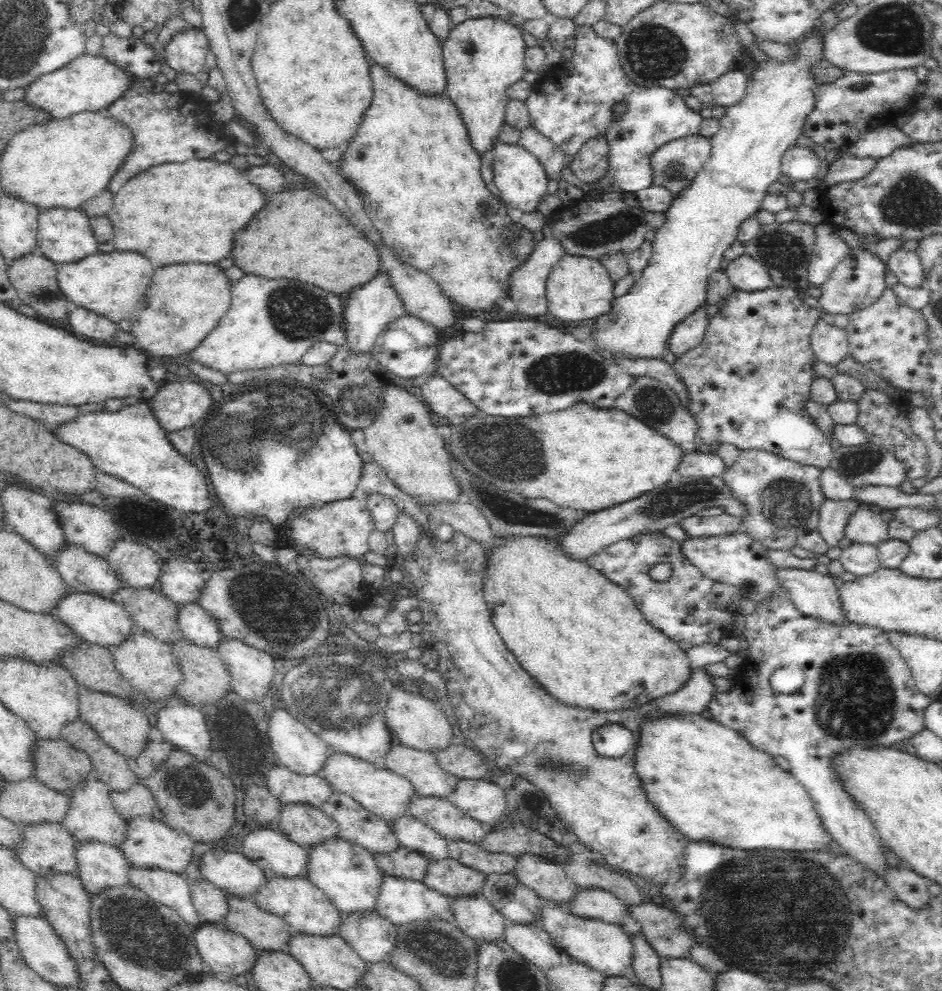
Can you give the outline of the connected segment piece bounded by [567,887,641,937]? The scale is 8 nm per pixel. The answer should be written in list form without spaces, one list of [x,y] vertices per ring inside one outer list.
[[[579,888],[567,906],[576,916],[621,926],[631,937],[641,933],[641,924],[632,918],[627,905],[603,888]]]

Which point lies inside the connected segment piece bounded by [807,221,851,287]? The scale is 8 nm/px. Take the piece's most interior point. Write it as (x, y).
(829, 249)

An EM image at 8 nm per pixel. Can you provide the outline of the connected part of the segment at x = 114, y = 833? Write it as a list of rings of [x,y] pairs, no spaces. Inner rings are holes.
[[[94,775],[86,777],[70,794],[68,812],[65,813],[61,825],[77,840],[100,841],[119,848],[125,839],[128,828],[127,821],[119,815],[110,796],[111,790],[104,782],[98,781]]]

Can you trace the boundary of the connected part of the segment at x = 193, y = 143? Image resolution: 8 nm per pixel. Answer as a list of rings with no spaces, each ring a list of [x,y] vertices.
[[[136,77],[128,90],[119,99],[116,99],[111,106],[99,111],[108,117],[112,117],[112,119],[120,121],[120,124],[127,125],[135,138],[130,154],[120,164],[116,174],[112,176],[112,180],[108,184],[108,190],[118,192],[118,188],[122,188],[132,176],[144,172],[150,166],[156,166],[156,164],[162,164],[162,162],[184,162],[188,158],[213,158],[212,154],[218,152],[218,150],[224,150],[230,144],[231,139],[233,143],[235,142],[233,138],[224,134],[223,124],[218,124],[218,122],[214,122],[214,118],[210,118],[210,114],[208,114],[209,106],[206,106],[206,102],[198,104],[196,98],[192,98],[192,95],[193,93],[186,94],[186,91],[181,92],[180,90],[176,93],[152,92],[144,87],[142,79]]]

